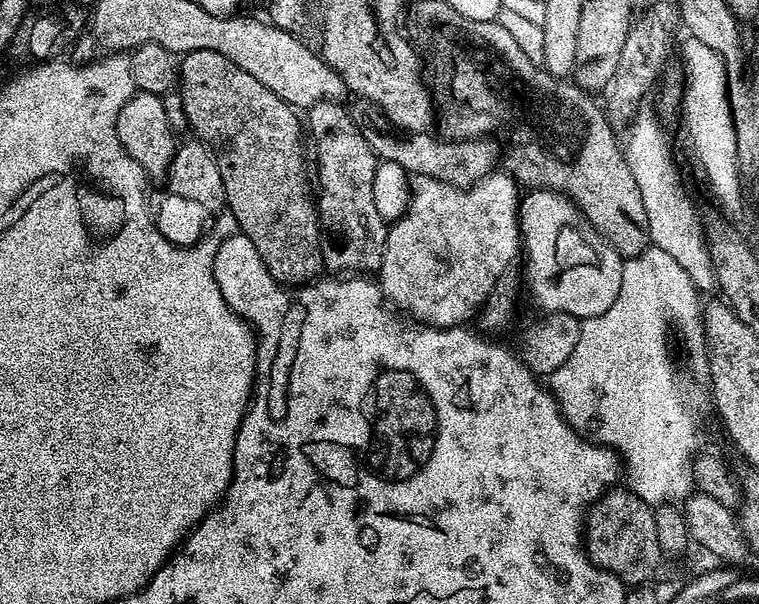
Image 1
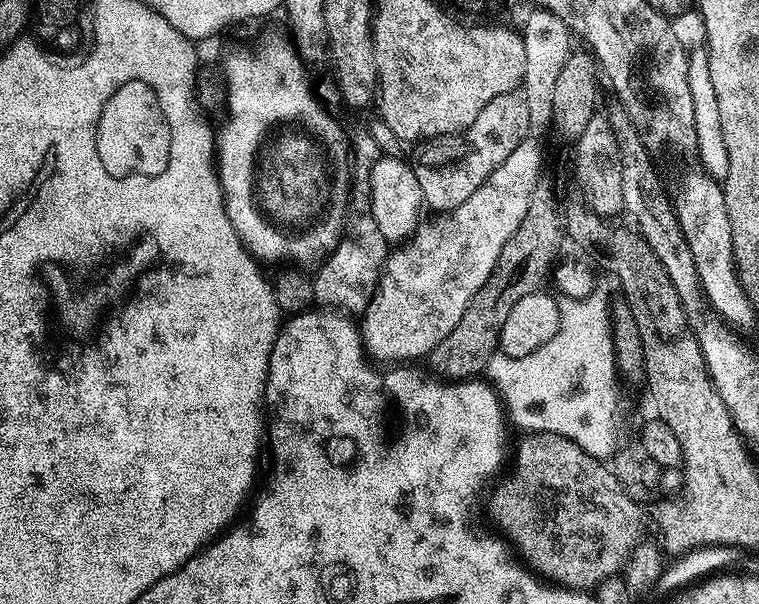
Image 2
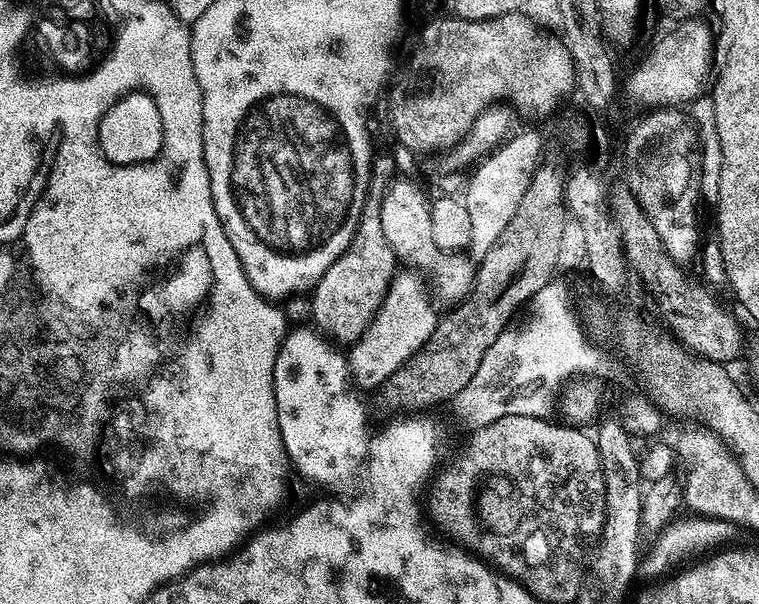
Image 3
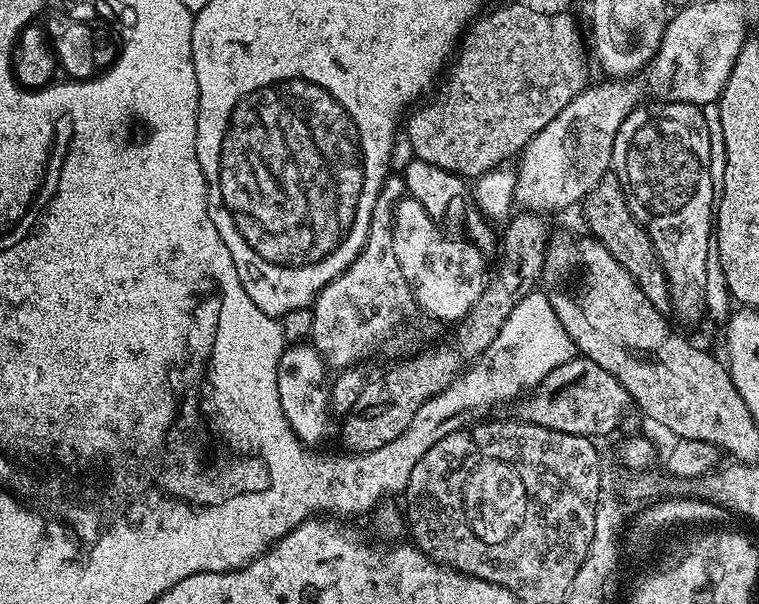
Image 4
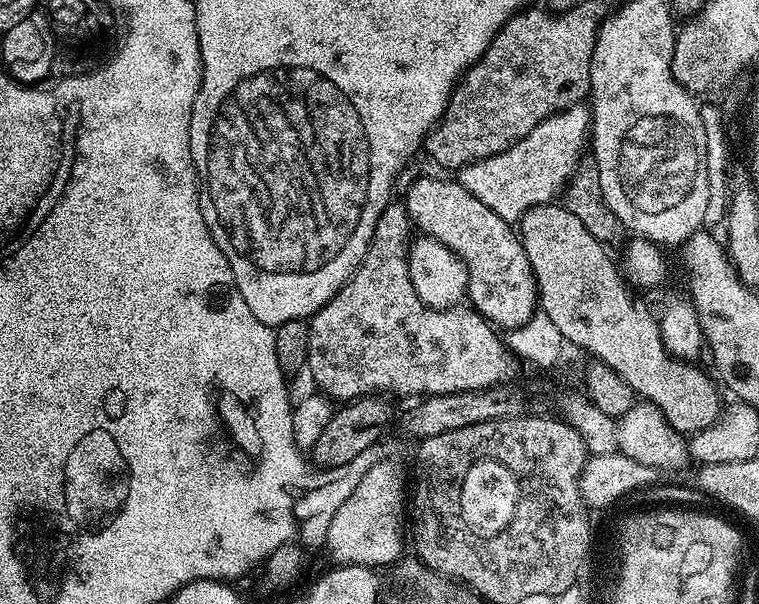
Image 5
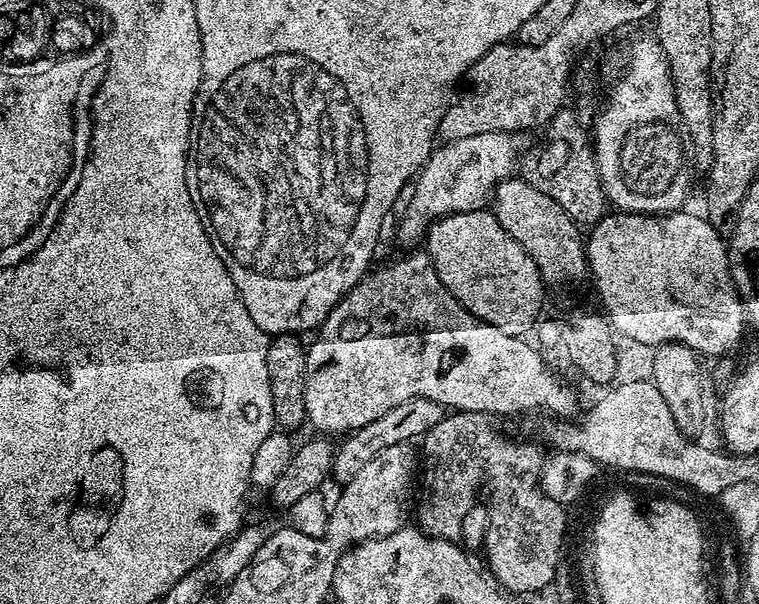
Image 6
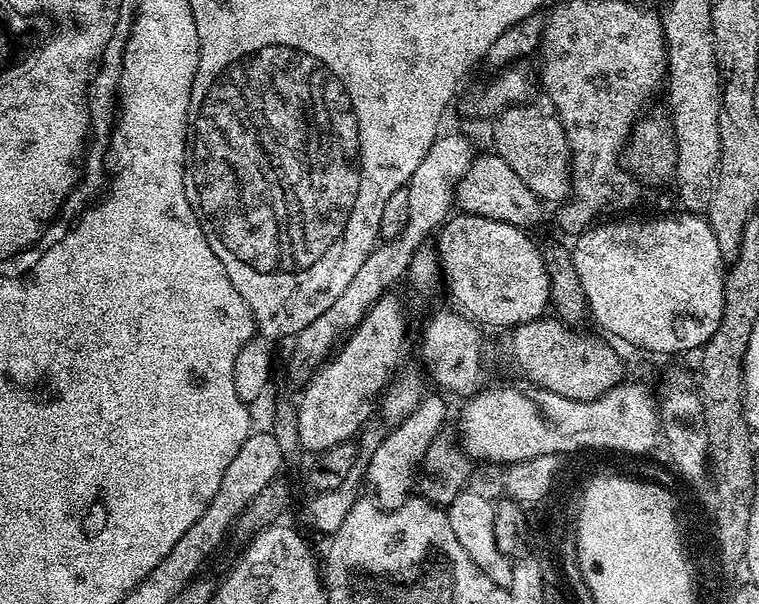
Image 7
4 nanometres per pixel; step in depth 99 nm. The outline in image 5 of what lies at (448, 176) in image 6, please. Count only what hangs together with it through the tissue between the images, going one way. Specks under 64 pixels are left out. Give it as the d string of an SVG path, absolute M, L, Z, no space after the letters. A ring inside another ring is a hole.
M584 106L566 108L534 126L521 140L513 140L506 151L464 165L459 169L458 183L500 218L519 221L534 206L551 204L565 191L568 181L578 171L576 159L583 148L585 151L589 136L589 109Z

